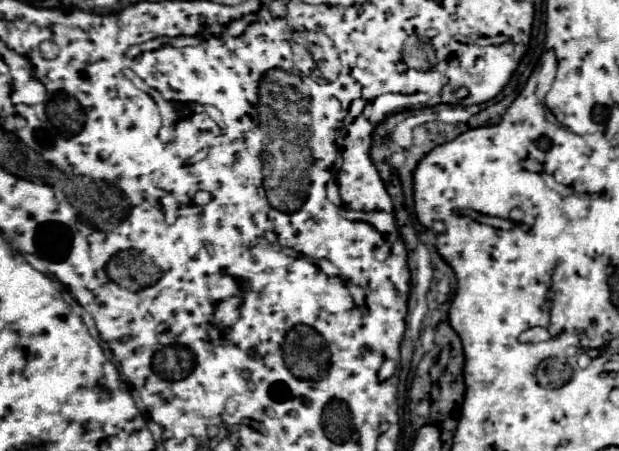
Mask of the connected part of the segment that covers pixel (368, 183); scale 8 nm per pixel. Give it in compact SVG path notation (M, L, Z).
M363 112L356 119L358 118L366 118L366 125L358 125L358 121L354 121L348 127L348 137L344 141L344 163L342 163L342 169L340 169L336 179L337 185L340 185L344 207L350 207L350 209L356 209L356 211L360 211L360 209L392 209L392 199L390 199L390 195L384 187L384 181L382 181L380 173L376 171L376 167L370 159L371 135L374 125L369 120L368 112Z

